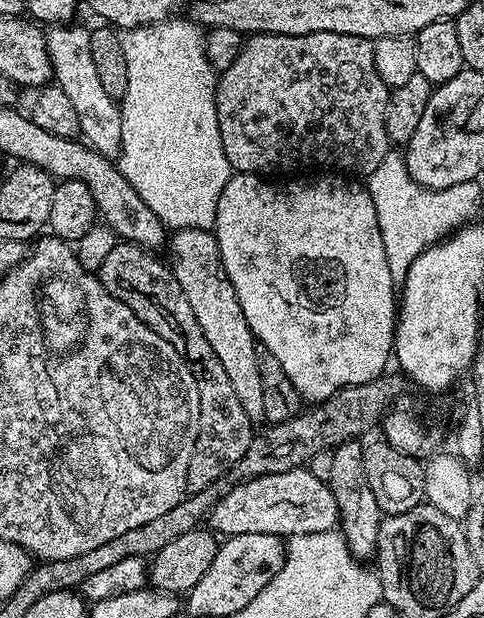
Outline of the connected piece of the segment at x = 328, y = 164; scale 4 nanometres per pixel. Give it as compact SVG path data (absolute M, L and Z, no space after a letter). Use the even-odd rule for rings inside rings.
M316 32L315 34L307 34L306 36L266 36L264 34L253 34L242 43L241 52L235 60L231 62L231 66L227 66L220 73L217 81L217 117L219 118L219 134L223 138L223 154L227 154L227 162L233 172L255 172L258 174L289 174L296 164L318 164L321 170L336 170L341 174L353 174L349 172L358 172L361 178L368 177L370 172L375 170L375 166L379 166L379 162L383 162L383 158L390 155L391 141L387 138L387 130L385 129L385 115L387 114L387 102L389 101L389 93L391 89L383 82L383 78L379 78L379 70L375 70L375 54L373 53L372 43L364 40L362 36L352 36L351 34L335 34L334 32Z

